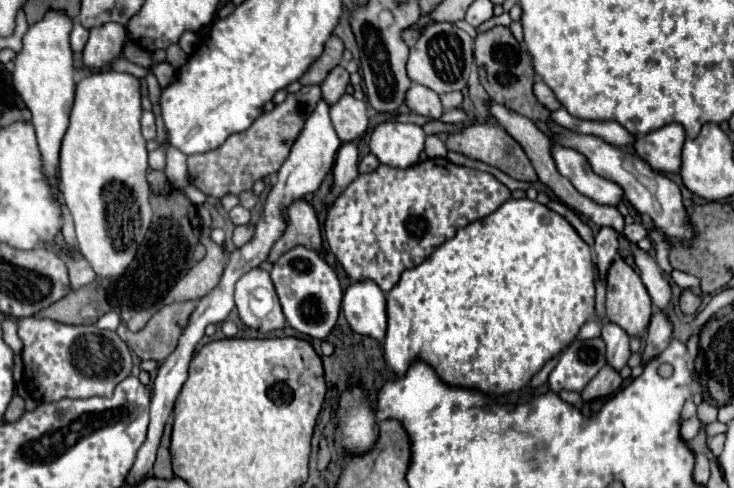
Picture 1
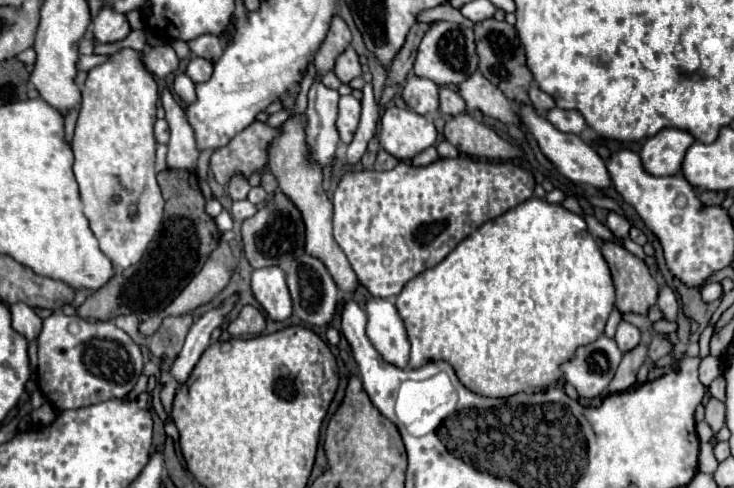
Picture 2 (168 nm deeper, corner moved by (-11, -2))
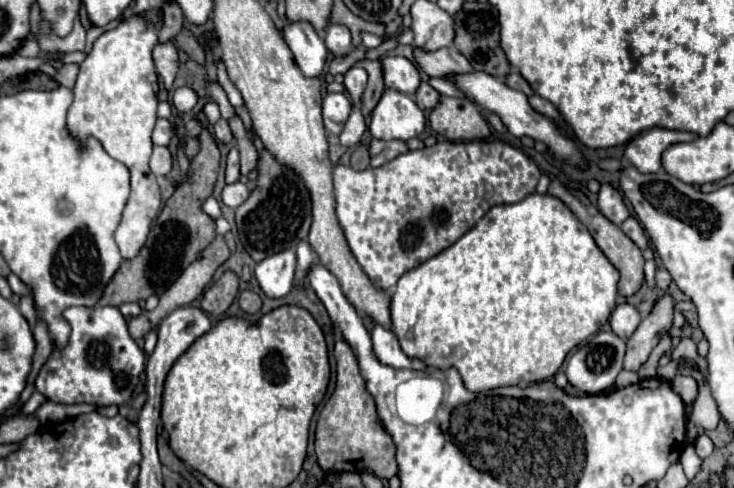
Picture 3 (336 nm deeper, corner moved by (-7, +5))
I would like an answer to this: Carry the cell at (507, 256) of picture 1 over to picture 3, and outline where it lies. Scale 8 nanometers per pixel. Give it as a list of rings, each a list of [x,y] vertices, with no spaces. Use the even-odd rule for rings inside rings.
[[[535,192],[535,194],[525,196],[521,202],[493,206],[475,224],[475,228],[471,228],[455,244],[451,244],[447,250],[439,252],[437,256],[429,258],[427,262],[419,264],[417,268],[409,270],[407,274],[403,274],[391,296],[393,332],[397,334],[399,344],[409,358],[419,358],[427,366],[433,366],[439,370],[447,370],[451,366],[457,368],[463,378],[465,388],[471,392],[485,392],[485,390],[499,388],[499,386],[515,386],[519,382],[541,382],[541,380],[553,378],[555,372],[561,368],[565,356],[585,338],[597,334],[601,330],[601,326],[609,320],[609,316],[617,304],[617,282],[619,282],[619,270],[607,260],[607,256],[595,244],[589,230],[575,218],[575,214],[559,198]]]

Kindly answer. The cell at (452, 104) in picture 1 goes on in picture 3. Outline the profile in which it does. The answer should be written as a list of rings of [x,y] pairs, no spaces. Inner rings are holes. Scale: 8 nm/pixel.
[[[423,80],[423,82],[419,84],[417,92],[415,92],[415,104],[417,104],[421,110],[431,110],[431,108],[435,108],[437,100],[439,100],[439,92],[433,90],[433,88]]]

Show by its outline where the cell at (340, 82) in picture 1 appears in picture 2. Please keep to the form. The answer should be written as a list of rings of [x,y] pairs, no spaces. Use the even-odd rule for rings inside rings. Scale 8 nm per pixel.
[[[349,47],[349,49],[345,49],[343,51],[343,55],[339,55],[339,59],[337,59],[337,63],[335,63],[335,75],[339,77],[339,81],[343,83],[343,85],[349,85],[351,83],[351,79],[355,79],[355,77],[361,77],[361,65],[359,65],[359,57],[357,57],[357,53],[355,53],[355,49],[353,47]]]

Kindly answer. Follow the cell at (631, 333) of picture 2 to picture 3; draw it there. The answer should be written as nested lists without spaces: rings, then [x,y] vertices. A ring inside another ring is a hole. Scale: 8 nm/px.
[[[625,302],[625,304],[619,304],[619,306],[613,310],[611,320],[609,320],[613,332],[615,332],[619,338],[629,338],[629,336],[637,330],[639,322],[641,322],[639,310],[637,310],[633,304],[627,304],[627,302]]]

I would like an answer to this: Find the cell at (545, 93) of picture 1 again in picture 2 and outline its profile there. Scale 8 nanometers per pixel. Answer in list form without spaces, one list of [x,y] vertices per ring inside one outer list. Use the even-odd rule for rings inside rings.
[[[533,83],[533,85],[531,85],[529,97],[531,97],[533,105],[535,105],[535,107],[537,107],[541,113],[547,113],[549,109],[553,109],[553,107],[555,107],[555,101],[553,101],[553,97],[551,97],[551,95],[547,95],[545,91],[541,91],[537,83]]]

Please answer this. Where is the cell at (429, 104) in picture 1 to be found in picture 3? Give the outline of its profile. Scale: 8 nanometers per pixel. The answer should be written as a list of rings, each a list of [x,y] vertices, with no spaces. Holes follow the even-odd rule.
[[[385,56],[381,58],[381,68],[383,68],[383,80],[387,88],[399,90],[403,94],[415,94],[421,76],[413,62],[409,62],[403,56]]]

